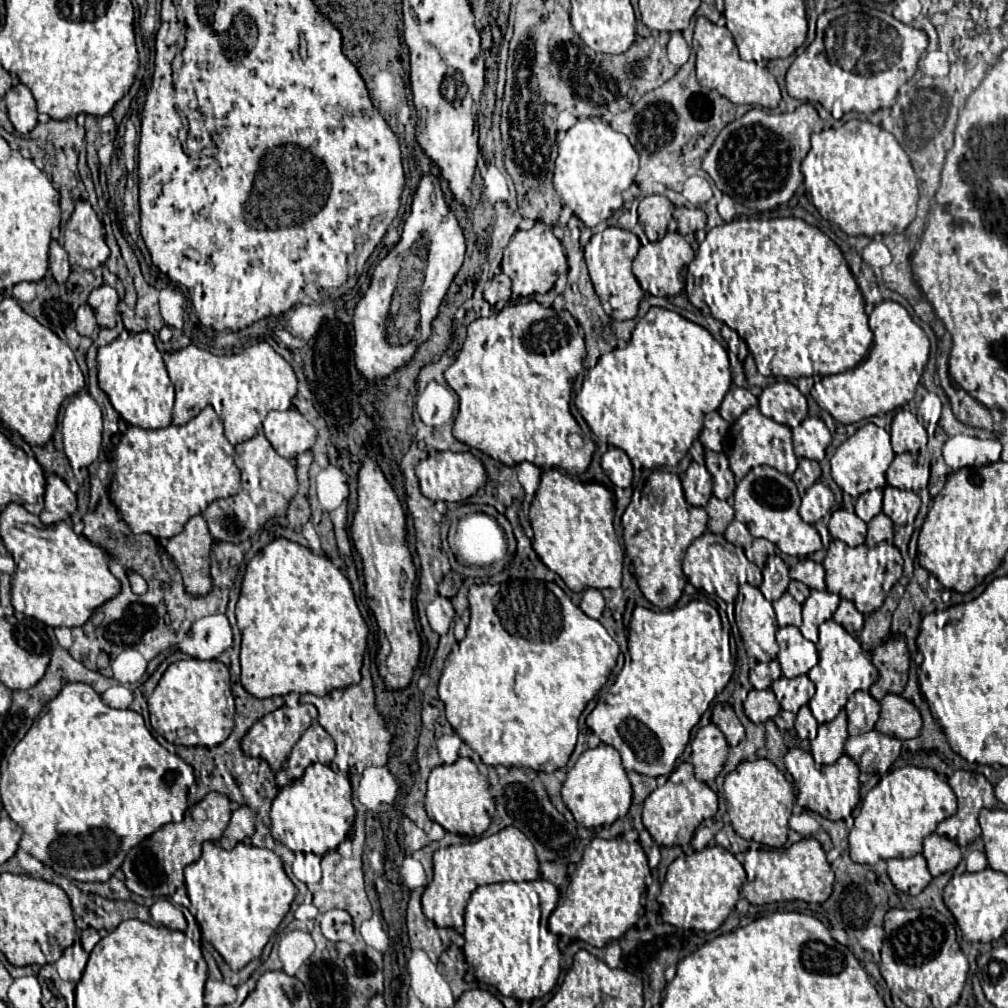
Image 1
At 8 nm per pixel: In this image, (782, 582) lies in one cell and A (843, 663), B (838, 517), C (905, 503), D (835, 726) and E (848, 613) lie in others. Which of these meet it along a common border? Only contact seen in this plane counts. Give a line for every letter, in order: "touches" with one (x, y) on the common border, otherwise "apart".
A: apart
B: apart
C: apart
D: apart
E: apart

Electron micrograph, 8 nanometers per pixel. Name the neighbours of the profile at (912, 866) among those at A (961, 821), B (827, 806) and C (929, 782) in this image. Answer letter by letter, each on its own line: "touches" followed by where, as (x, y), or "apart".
A: apart
B: apart
C: touches (901, 857)

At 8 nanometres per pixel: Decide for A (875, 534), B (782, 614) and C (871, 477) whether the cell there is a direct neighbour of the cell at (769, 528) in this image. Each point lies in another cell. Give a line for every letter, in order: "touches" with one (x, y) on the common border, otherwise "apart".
A: apart
B: apart
C: apart

